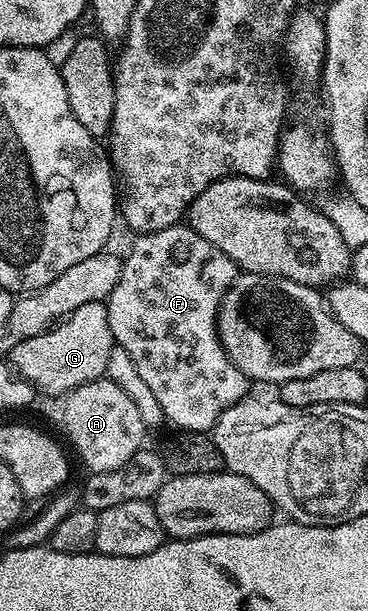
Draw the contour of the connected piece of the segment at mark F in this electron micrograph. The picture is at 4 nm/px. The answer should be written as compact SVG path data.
M186 223L165 227L161 231L145 233L136 236L134 240L135 242L132 243L127 257L122 258L121 279L117 283L117 287L113 287L110 297L105 302L109 311L111 340L118 348L129 354L129 359L133 359L138 374L141 375L146 386L153 391L154 398L160 403L161 411L164 412L166 420L168 422L172 421L176 425L174 427L176 430L206 434L208 431L214 430L217 419L225 410L248 396L247 385L249 386L249 378L231 362L229 355L223 350L223 344L219 342L219 304L223 302L223 296L226 295L227 288L235 281L237 267L233 263L233 259L229 259L229 255L225 255L225 251L213 247L213 243L209 243L209 239L201 239L201 235L197 235L197 231L193 231L190 225Z

